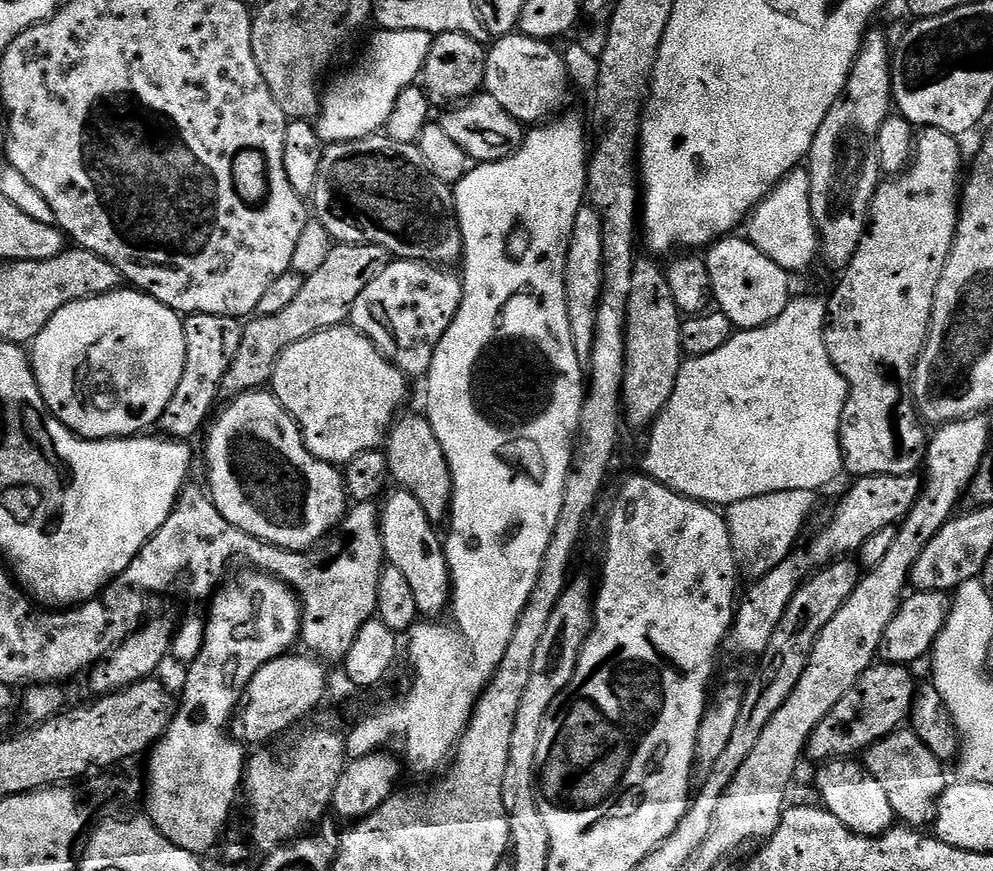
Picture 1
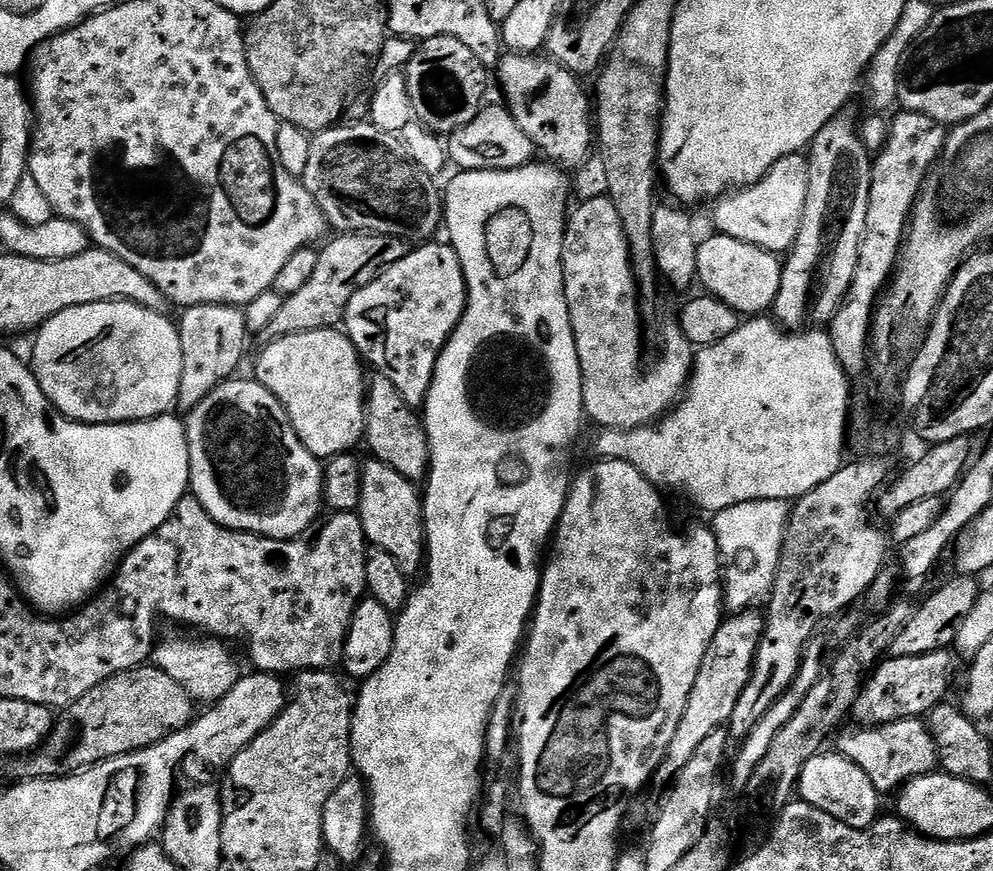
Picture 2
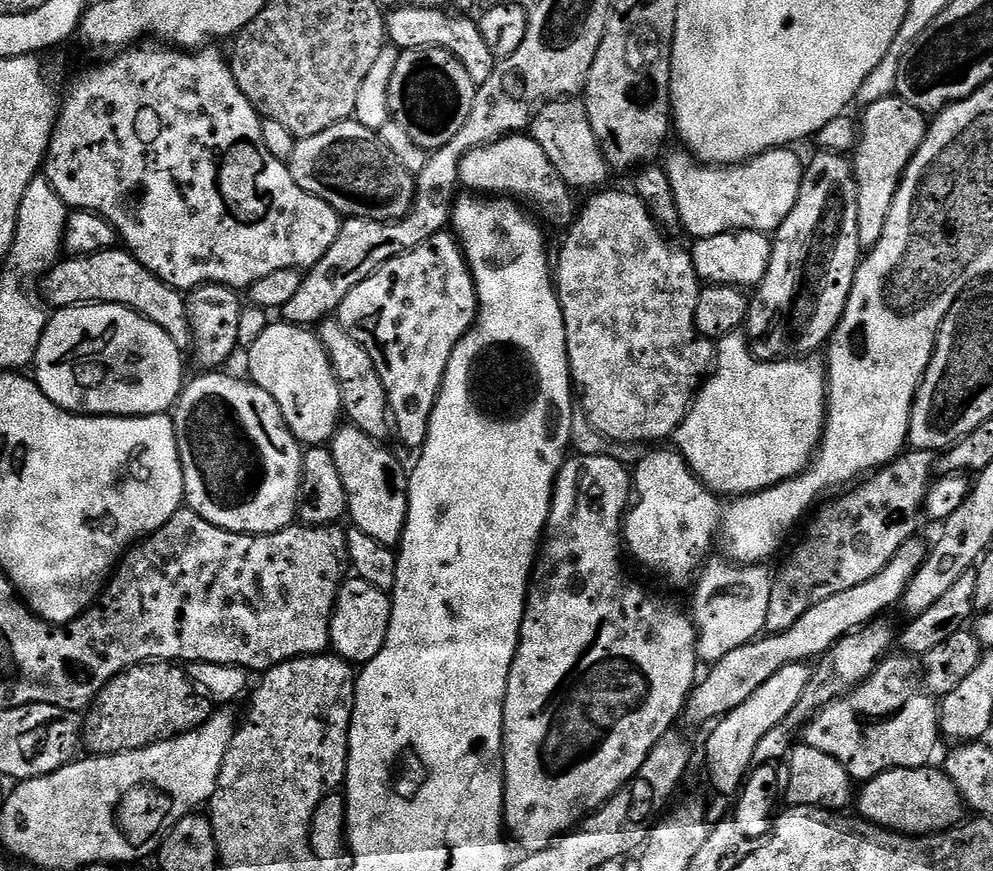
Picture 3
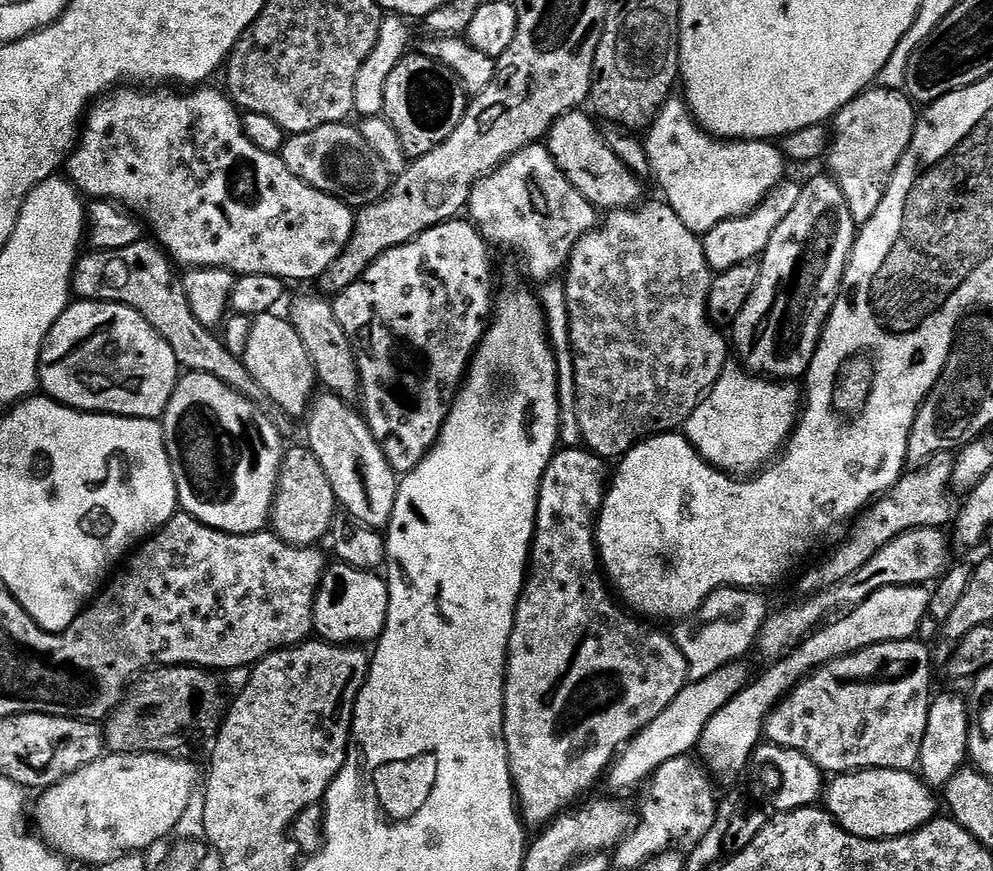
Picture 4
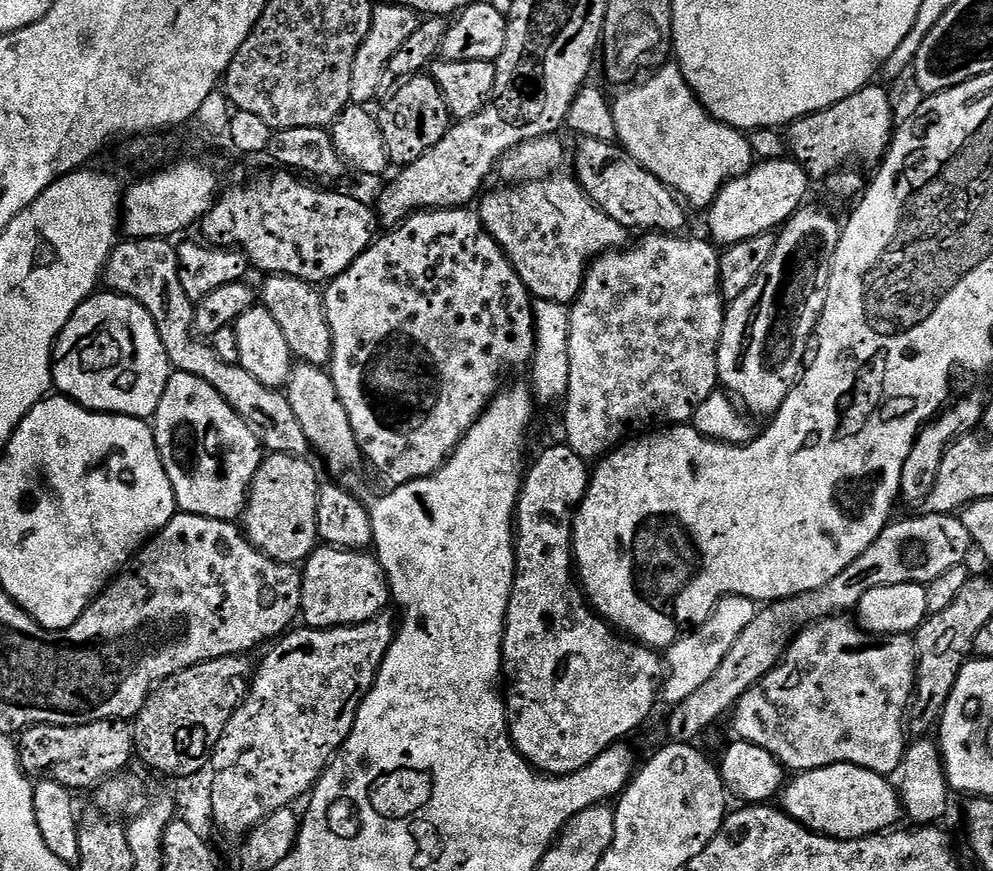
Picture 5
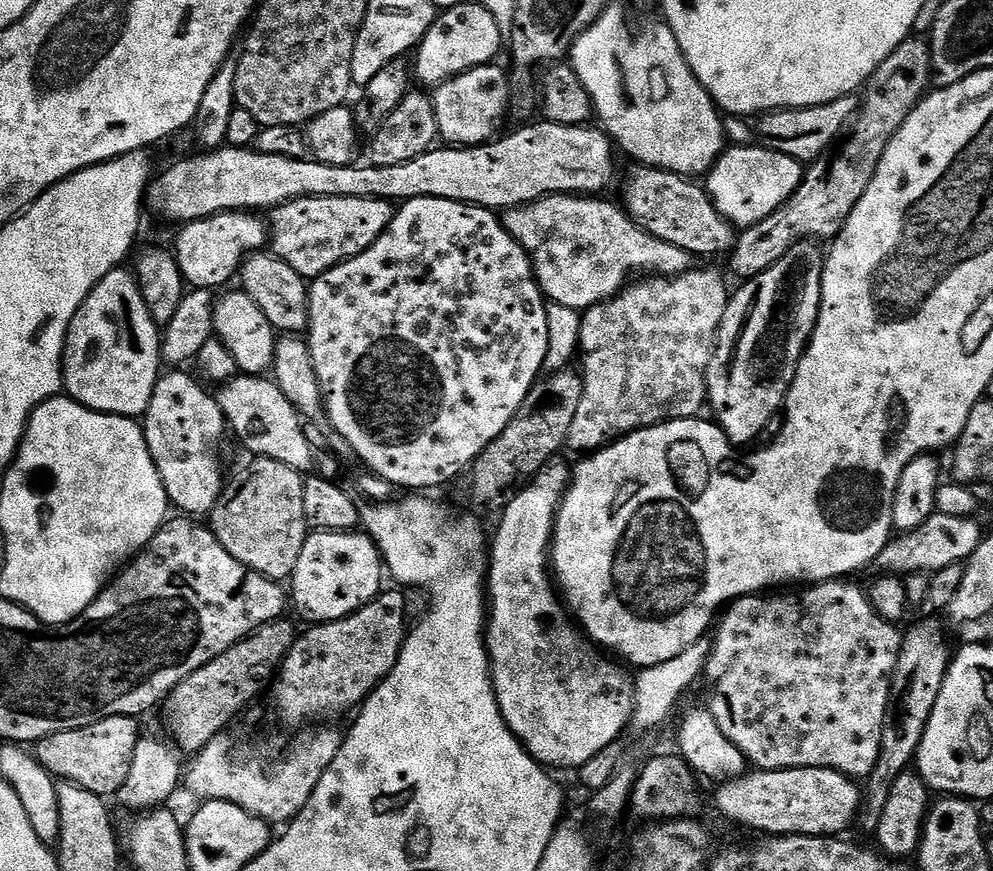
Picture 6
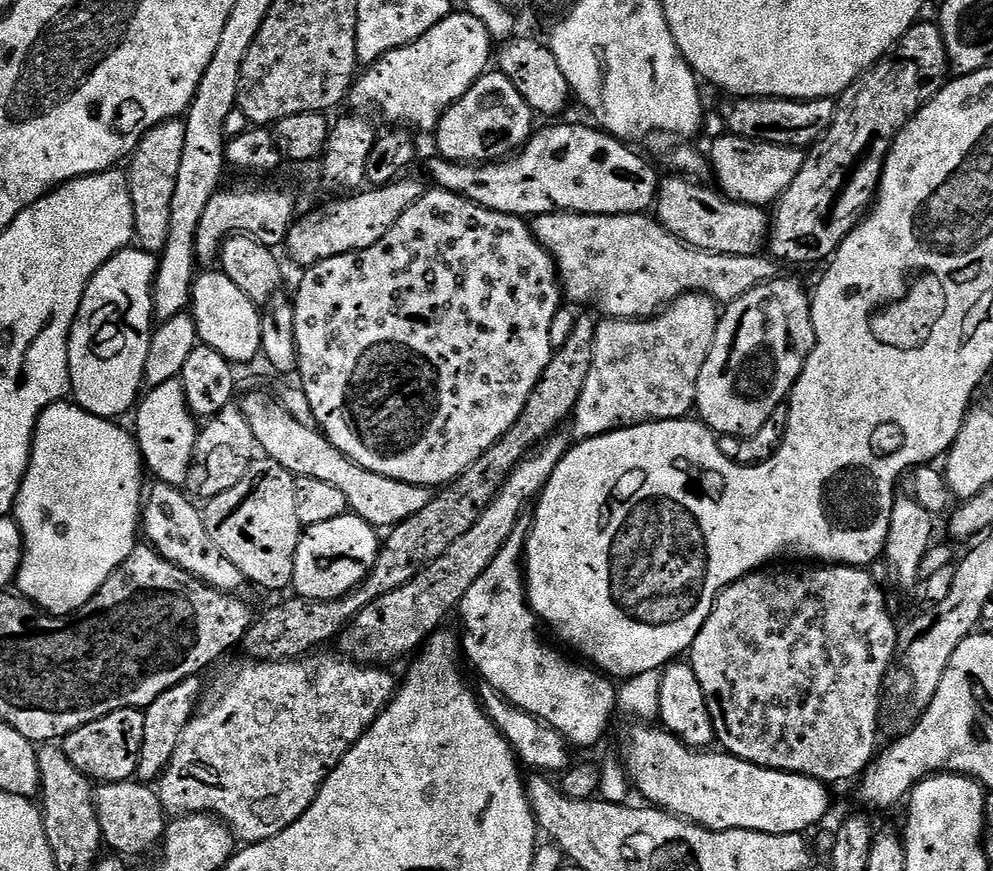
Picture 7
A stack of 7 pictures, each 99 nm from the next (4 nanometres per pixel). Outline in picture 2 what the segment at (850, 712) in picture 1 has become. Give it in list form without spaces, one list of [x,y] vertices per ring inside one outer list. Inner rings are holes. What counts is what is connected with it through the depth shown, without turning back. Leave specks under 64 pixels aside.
[[[943,648],[910,658],[892,656],[881,659],[863,681],[850,713],[851,719],[856,719],[853,721],[860,726],[875,726],[927,717],[929,712],[949,699],[952,675],[956,672],[956,660],[952,654],[949,649]]]

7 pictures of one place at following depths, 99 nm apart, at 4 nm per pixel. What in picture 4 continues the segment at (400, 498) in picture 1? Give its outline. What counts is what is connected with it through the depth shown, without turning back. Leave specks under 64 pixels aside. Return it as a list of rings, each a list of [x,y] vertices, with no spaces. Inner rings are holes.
[[[331,394],[323,395],[317,395],[308,405],[306,446],[314,458],[322,462],[322,470],[326,470],[330,486],[334,486],[337,505],[359,524],[377,530],[387,529],[394,514],[398,473],[386,462],[386,456],[378,442],[374,442],[363,415],[349,401]]]

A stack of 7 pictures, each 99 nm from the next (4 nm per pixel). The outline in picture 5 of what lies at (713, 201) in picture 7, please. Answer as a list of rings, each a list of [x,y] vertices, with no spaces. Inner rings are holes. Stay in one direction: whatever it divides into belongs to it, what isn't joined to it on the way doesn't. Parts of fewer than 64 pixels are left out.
[[[580,138],[575,141],[576,144],[576,172],[574,179],[580,184],[586,195],[590,197],[614,222],[618,222],[624,228],[635,230],[641,228],[641,233],[663,232],[665,234],[680,234],[685,231],[688,224],[688,212],[683,200],[667,188],[654,174],[647,172],[640,163],[635,160],[629,152],[625,152],[619,143],[598,142],[594,138]]]

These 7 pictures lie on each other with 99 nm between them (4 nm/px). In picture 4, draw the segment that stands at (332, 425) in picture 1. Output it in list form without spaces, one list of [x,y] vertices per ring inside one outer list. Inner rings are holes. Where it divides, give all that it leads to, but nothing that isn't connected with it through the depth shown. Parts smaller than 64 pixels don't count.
[[[271,311],[253,319],[250,346],[246,346],[242,359],[265,397],[269,396],[286,415],[303,417],[314,399],[315,388],[318,388],[316,371],[291,319],[284,317],[283,320],[276,315]]]

